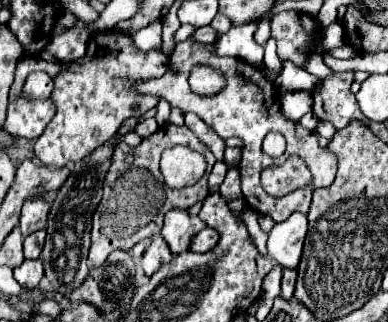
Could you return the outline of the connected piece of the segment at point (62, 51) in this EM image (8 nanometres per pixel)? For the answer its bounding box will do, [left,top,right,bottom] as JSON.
[46,19,89,63]

